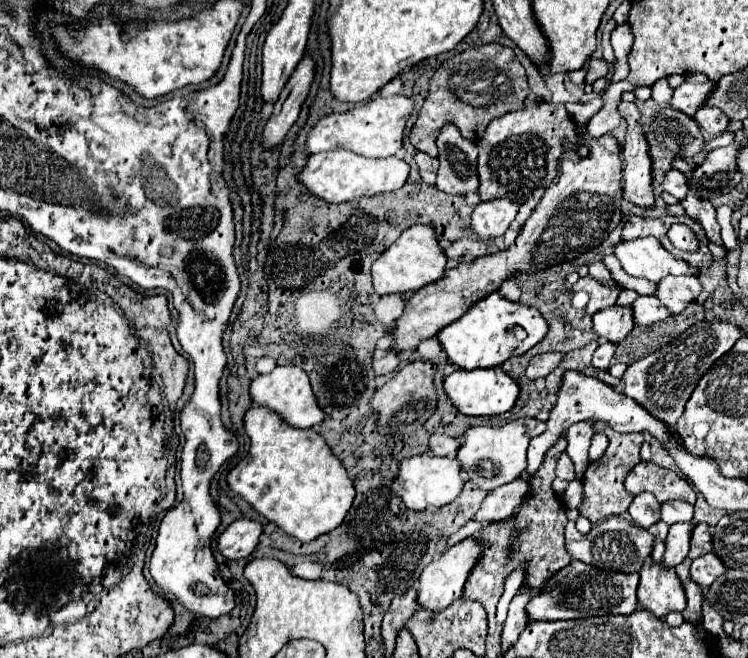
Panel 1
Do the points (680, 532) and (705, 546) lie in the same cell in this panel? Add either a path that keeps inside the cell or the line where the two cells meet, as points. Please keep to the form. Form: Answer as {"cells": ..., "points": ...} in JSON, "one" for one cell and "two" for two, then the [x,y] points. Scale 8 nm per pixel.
{"cells":"two","points":[[688,557],[688,552],[690,549],[690,538],[692,535],[693,527],[696,525],[696,523]]}

